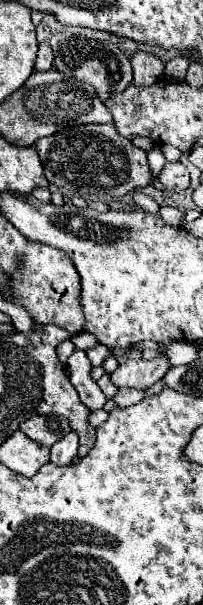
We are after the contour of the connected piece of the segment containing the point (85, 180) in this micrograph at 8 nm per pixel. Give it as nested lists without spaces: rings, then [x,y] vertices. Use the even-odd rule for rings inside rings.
[[[80,124],[80,126],[64,128],[60,132],[56,132],[56,136],[46,136],[44,140],[36,140],[34,148],[42,160],[44,174],[48,178],[48,182],[52,186],[58,186],[58,188],[78,190],[80,194],[120,198],[120,196],[124,196],[136,188],[144,188],[144,186],[152,184],[150,168],[146,162],[146,152],[132,146],[132,142],[128,138],[120,136],[114,124]]]

